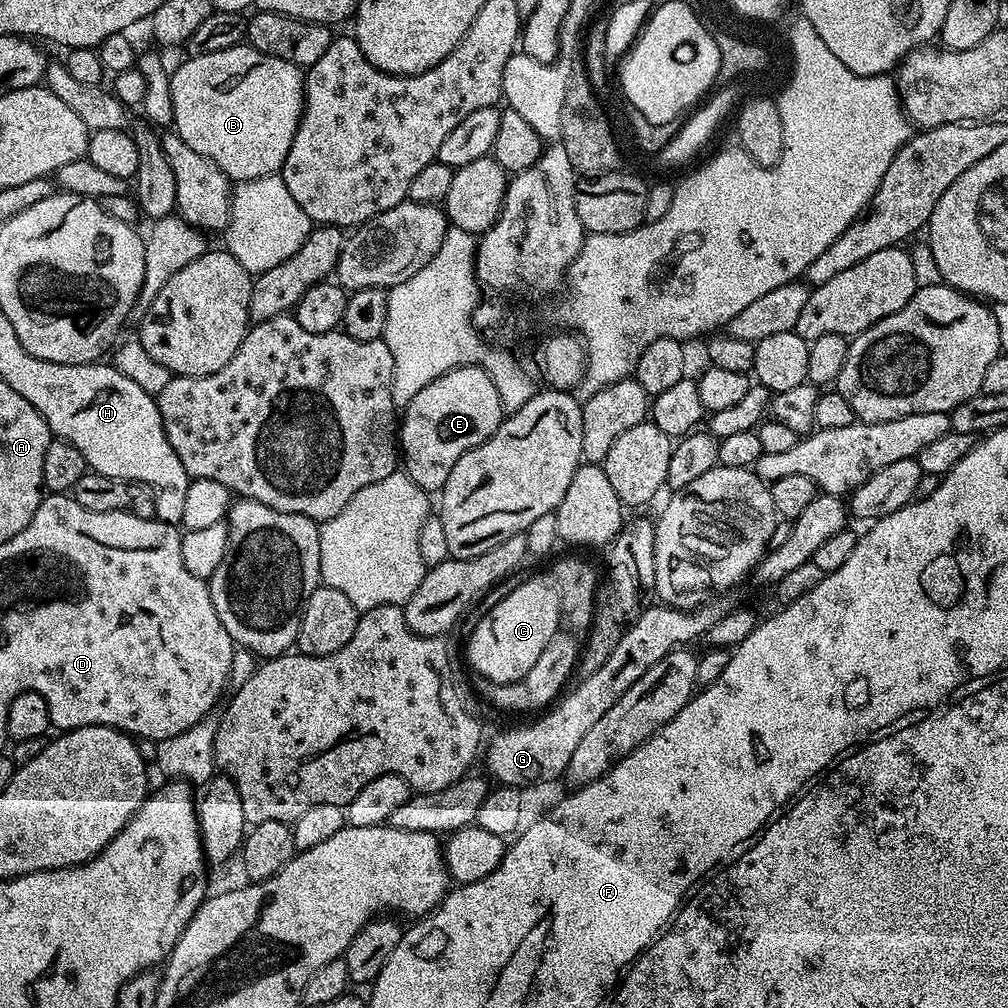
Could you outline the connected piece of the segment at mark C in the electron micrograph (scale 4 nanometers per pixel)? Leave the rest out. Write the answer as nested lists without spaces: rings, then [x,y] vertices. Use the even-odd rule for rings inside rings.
[[[547,579],[543,580],[528,580],[525,584],[517,586],[513,592],[508,592],[476,625],[472,628],[472,633],[468,636],[468,664],[477,673],[475,674],[481,680],[489,680],[492,684],[509,684],[510,682],[518,682],[526,674],[530,674],[530,666],[534,666],[534,662],[538,662],[538,657],[541,656],[542,650],[546,647],[546,642],[550,641],[550,638],[554,637],[554,632],[559,629],[560,620],[560,593]]]

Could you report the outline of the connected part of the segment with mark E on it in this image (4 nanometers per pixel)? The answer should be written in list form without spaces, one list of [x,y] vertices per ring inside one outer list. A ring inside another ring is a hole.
[[[467,364],[434,378],[430,386],[422,386],[422,390],[414,394],[414,398],[403,409],[398,424],[398,452],[402,457],[402,468],[408,471],[407,479],[429,494],[439,493],[446,478],[450,478],[450,470],[454,470],[454,462],[458,462],[466,450],[474,450],[474,446],[486,442],[486,438],[498,430],[505,415],[498,398],[498,386],[494,386],[490,374],[486,374],[479,364]]]

